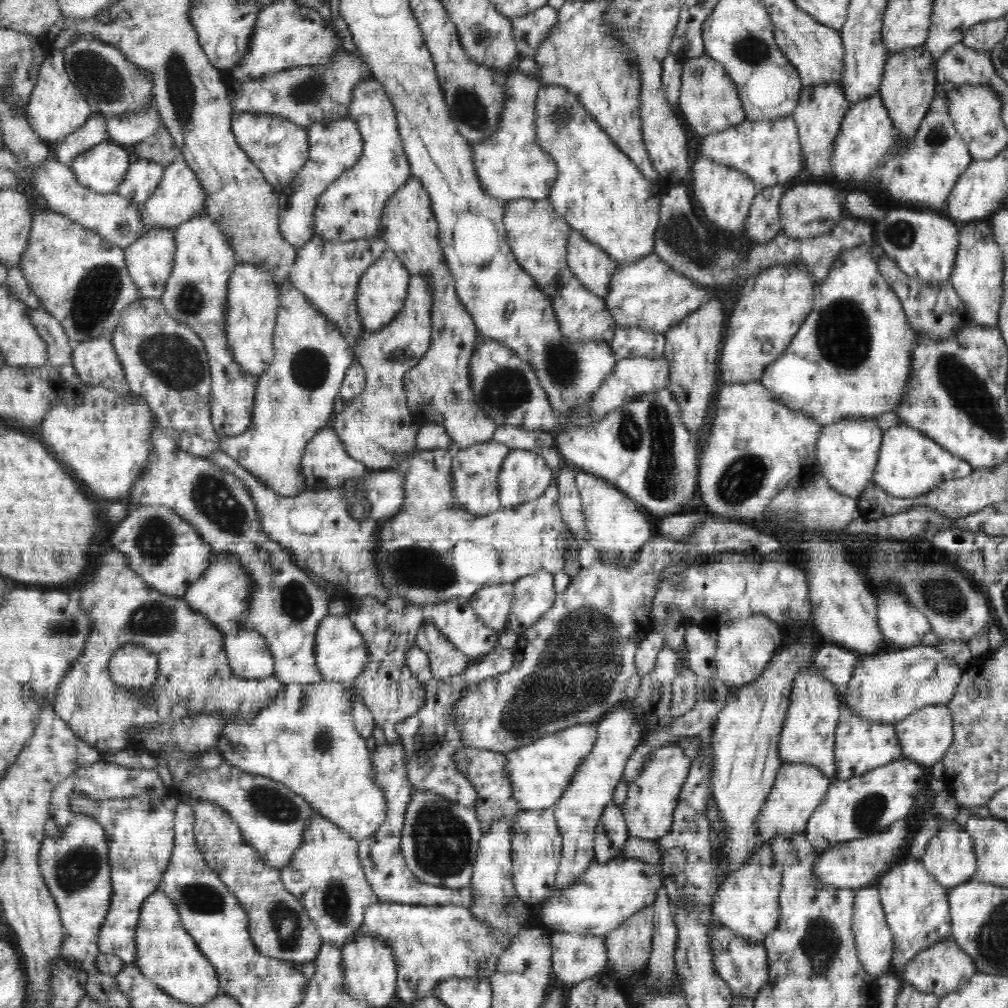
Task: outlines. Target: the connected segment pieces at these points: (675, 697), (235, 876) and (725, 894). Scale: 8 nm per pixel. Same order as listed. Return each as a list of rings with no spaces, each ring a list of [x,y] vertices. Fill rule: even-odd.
[[[682,667],[674,682],[671,684],[670,712],[674,717],[682,716],[693,710],[697,704],[697,685],[698,678],[694,676],[694,671],[690,671],[688,667]]]
[[[202,799],[198,800],[193,809],[196,845],[206,865],[220,876],[220,880],[248,912],[248,931],[256,949],[264,956],[300,965],[313,961],[324,941],[304,911],[301,900],[289,894],[284,887],[281,870],[267,866],[261,855],[245,843],[240,827],[228,811]]]
[[[762,843],[751,860],[737,872],[730,873],[716,890],[713,912],[719,922],[742,938],[762,942],[780,920],[780,891],[783,869],[775,860],[770,844]]]

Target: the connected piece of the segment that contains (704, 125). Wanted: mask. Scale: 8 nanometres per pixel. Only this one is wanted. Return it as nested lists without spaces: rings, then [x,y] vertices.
[[[707,54],[683,62],[678,105],[686,122],[702,137],[734,127],[747,119],[734,81],[724,65]]]

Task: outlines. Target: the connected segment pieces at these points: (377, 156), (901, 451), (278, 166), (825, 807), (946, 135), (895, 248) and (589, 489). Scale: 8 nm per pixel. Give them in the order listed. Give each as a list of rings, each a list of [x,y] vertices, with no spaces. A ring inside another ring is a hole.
[[[370,78],[360,82],[352,92],[352,102],[348,106],[348,117],[356,121],[360,134],[362,135],[363,154],[356,164],[343,172],[328,188],[319,196],[315,208],[314,226],[315,236],[333,240],[334,242],[348,242],[378,237],[380,232],[380,220],[384,216],[383,209],[388,198],[395,194],[396,190],[402,188],[411,177],[410,163],[404,151],[404,145],[398,130],[397,116],[394,105],[376,80]]]
[[[899,423],[884,430],[873,482],[887,494],[897,498],[911,498],[935,490],[945,480],[964,478],[972,474],[971,464],[950,454],[941,444],[908,424]]]
[[[234,110],[231,129],[238,146],[248,154],[277,192],[288,189],[298,171],[308,161],[310,148],[308,129],[292,123],[287,118],[275,114],[243,113]]]
[[[900,758],[848,780],[833,780],[820,804],[808,819],[805,836],[810,839],[814,849],[818,852],[827,851],[844,841],[873,836],[907,816],[908,811],[915,804],[918,794],[926,790],[929,778],[928,771],[922,768],[922,765],[912,762],[910,759]]]
[[[939,87],[936,88],[936,94],[934,94],[934,98],[932,98],[932,104],[926,116],[923,118],[923,121],[920,123],[917,133],[914,138],[912,138],[912,141],[909,142],[908,149],[904,150],[902,155],[890,182],[884,190],[888,190],[892,198],[896,198],[896,200],[900,200],[900,202],[914,204],[916,208],[932,208],[932,210],[940,208],[938,212],[941,212],[944,206],[946,206],[948,196],[950,192],[952,192],[956,180],[960,178],[961,174],[964,174],[964,171],[970,166],[973,159],[968,145],[958,134],[957,128],[950,118],[947,102]]]
[[[890,210],[883,220],[873,223],[876,242],[884,249],[885,256],[893,260],[902,272],[924,282],[949,280],[959,246],[960,225],[948,216],[918,210]]]
[[[578,469],[574,482],[582,498],[582,512],[585,516],[589,544],[598,550],[599,556],[606,562],[632,566],[632,562],[636,562],[636,554],[640,554],[642,547],[656,534],[648,516],[640,512],[640,505],[632,498],[600,477]]]

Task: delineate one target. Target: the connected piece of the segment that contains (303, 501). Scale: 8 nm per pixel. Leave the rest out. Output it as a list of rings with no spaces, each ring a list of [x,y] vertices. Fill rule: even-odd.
[[[224,451],[204,456],[204,459],[216,463],[222,471],[236,475],[249,489],[260,515],[264,533],[280,543],[292,553],[292,563],[304,572],[312,573],[320,581],[344,587],[345,591],[359,597],[374,598],[376,605],[381,605],[388,598],[388,591],[380,581],[376,569],[376,546],[380,544],[376,534],[384,520],[394,518],[404,503],[404,475],[392,469],[370,471],[358,480],[348,480],[338,489],[324,491],[304,491],[298,496],[283,498],[274,490],[268,489],[258,478],[249,473],[235,458]],[[356,500],[368,502],[368,516],[354,518],[349,506]]]

